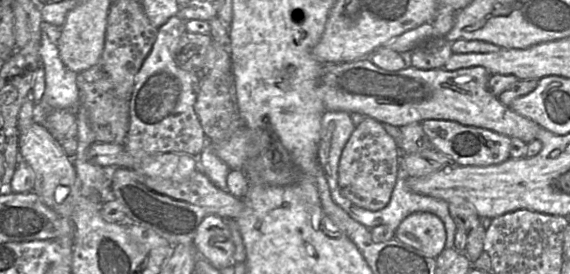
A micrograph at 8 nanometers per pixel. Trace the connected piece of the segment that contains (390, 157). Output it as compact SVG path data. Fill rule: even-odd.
M372 117L364 120L354 128L350 138L344 146L338 165L338 185L341 194L353 204L367 209L383 209L390 201L400 164L400 150L394 138L386 131L384 125Z

